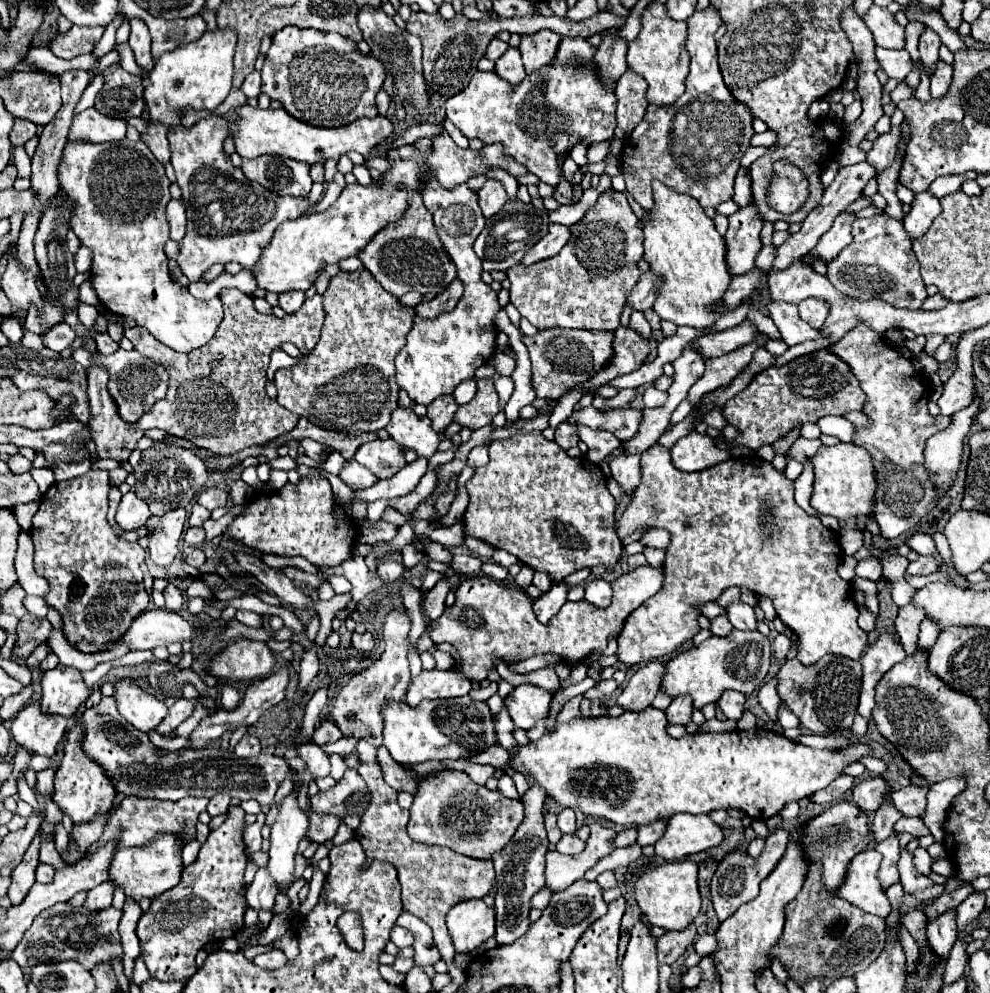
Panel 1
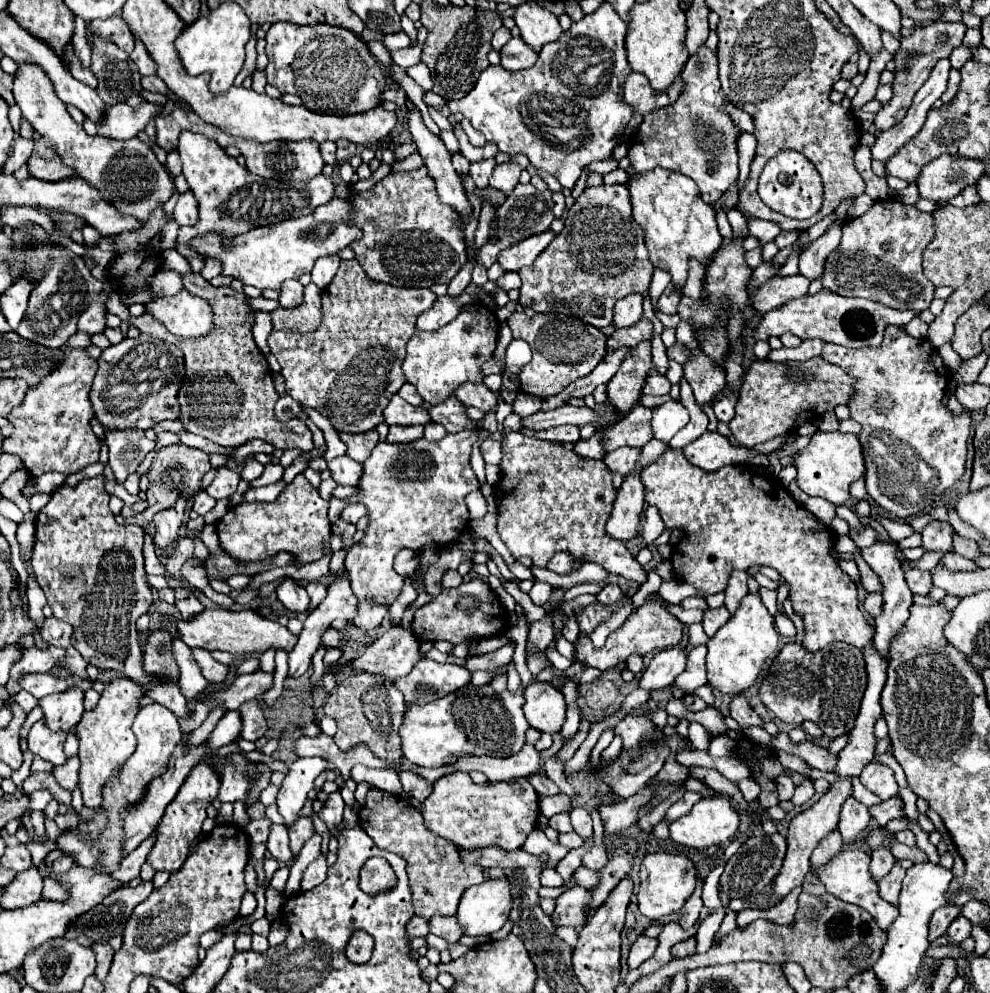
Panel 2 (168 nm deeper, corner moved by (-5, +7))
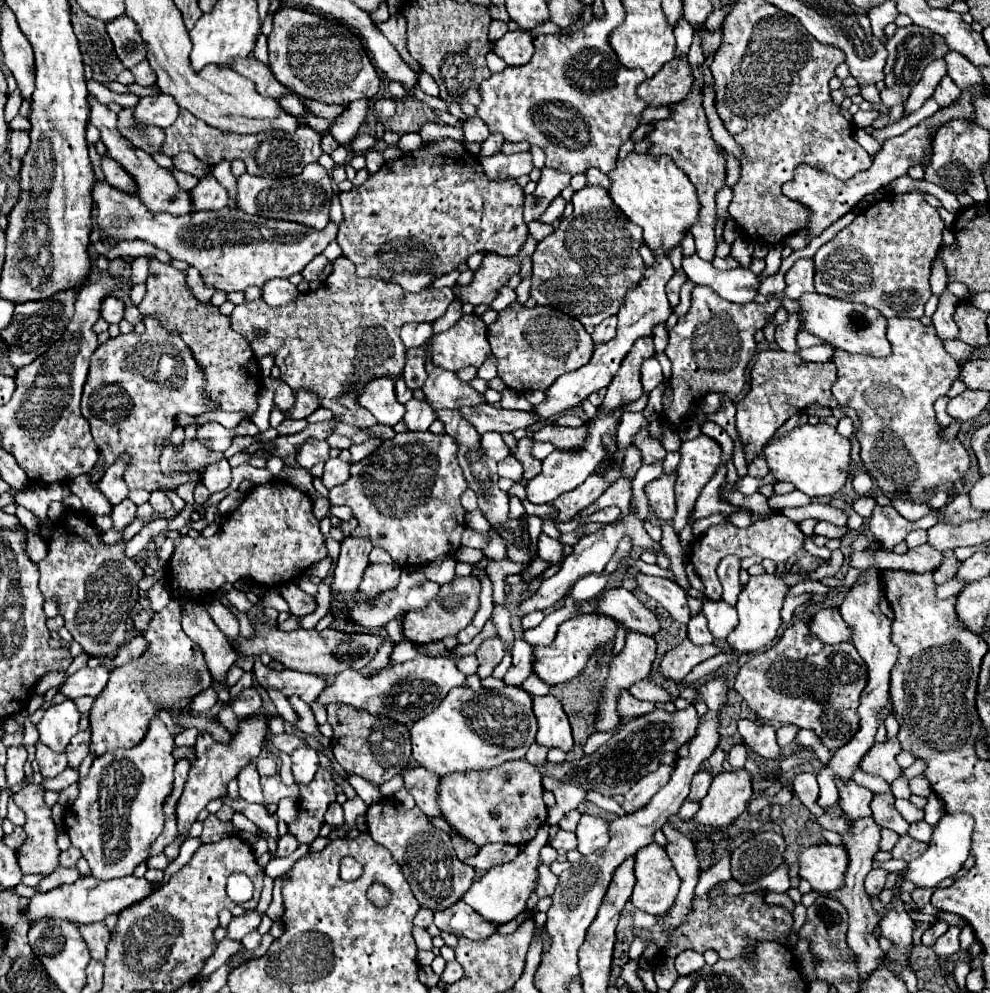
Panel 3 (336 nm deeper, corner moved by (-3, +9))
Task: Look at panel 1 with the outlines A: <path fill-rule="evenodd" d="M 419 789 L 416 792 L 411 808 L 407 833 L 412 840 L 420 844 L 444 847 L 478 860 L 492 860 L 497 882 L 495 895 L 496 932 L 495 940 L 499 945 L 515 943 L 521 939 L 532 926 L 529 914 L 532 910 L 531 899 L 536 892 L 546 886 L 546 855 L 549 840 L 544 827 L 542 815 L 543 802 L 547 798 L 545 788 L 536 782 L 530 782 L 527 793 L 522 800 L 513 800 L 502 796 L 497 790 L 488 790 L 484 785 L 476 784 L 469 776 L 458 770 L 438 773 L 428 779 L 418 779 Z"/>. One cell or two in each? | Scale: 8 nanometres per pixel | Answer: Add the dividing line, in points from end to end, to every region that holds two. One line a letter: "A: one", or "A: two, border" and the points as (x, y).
A: two, border (521, 800), (524, 813), (522, 821), (508, 842), (489, 858)

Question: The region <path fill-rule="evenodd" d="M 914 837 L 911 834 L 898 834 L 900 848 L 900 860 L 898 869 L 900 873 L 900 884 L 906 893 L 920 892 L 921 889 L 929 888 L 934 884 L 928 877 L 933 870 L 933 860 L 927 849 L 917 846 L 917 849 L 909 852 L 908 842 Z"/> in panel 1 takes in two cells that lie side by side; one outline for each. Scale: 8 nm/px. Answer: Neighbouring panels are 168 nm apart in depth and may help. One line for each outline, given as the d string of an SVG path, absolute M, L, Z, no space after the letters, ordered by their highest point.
M898 834L898 842L900 848L900 860L898 862L898 869L900 873L900 884L906 893L920 892L921 889L929 888L934 884L926 875L921 874L915 864L913 864L914 853L909 852L908 842L914 837L911 834Z
M917 846L917 849L913 851L914 853L914 862L915 868L921 872L921 874L929 876L930 873L932 873L933 870L931 870L931 864L933 864L933 860L928 853L927 849Z

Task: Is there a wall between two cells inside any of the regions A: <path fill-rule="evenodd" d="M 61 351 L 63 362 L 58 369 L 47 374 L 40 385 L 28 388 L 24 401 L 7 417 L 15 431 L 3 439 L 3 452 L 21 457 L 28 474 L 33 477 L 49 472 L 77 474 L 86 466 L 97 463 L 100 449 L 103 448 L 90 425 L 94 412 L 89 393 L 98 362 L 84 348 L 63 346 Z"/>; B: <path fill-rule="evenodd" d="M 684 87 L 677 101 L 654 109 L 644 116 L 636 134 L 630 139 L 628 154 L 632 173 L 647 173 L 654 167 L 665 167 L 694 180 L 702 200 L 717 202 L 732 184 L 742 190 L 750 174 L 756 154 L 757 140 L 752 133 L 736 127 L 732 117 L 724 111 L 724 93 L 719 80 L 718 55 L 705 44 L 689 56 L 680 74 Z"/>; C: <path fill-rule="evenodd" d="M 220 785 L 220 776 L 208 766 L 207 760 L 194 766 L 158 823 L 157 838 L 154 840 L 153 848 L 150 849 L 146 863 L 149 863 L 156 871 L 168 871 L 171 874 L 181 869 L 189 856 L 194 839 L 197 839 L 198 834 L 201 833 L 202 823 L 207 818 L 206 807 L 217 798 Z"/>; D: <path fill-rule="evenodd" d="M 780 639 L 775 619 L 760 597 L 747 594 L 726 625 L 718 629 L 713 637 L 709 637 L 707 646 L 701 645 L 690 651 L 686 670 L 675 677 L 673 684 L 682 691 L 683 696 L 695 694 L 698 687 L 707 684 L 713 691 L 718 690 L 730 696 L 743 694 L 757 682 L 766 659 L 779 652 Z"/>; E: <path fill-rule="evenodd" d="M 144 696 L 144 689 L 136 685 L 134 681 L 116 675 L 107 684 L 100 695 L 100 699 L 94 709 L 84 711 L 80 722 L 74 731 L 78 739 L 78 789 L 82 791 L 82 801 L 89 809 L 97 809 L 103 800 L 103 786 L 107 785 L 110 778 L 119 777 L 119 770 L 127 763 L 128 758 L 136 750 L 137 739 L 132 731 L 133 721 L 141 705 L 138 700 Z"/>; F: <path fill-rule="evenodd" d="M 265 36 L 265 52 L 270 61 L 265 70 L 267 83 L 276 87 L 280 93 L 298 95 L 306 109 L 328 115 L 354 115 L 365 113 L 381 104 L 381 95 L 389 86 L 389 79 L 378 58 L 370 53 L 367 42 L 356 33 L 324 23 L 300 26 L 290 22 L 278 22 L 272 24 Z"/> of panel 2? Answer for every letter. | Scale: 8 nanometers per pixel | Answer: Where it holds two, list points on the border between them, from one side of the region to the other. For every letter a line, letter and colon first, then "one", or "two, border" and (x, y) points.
A: one
B: two, border (743, 132), (737, 137), (736, 142), (738, 175), (735, 183)
C: one
D: two, border (707, 646), (704, 666), (708, 683)
E: one
F: one

